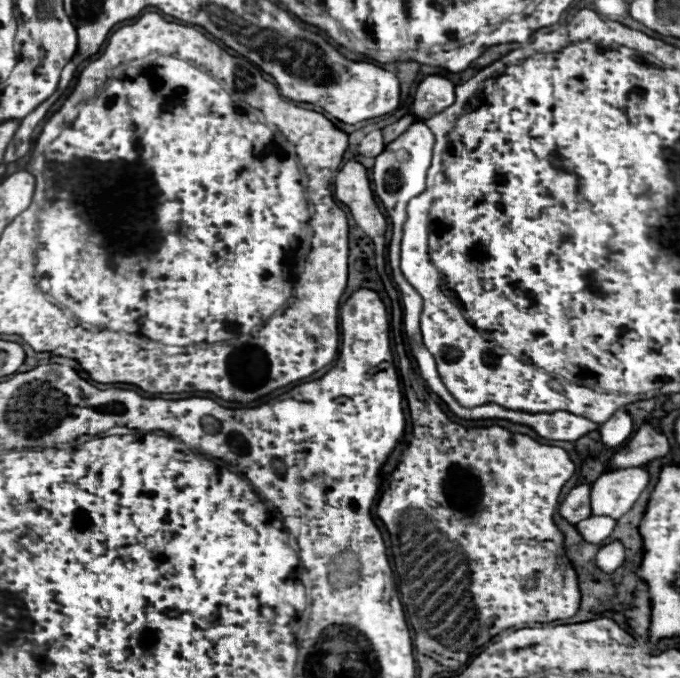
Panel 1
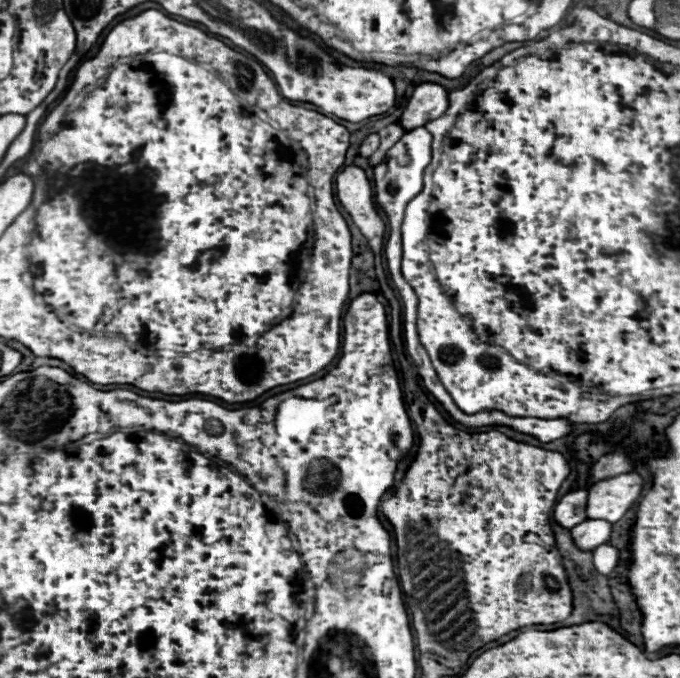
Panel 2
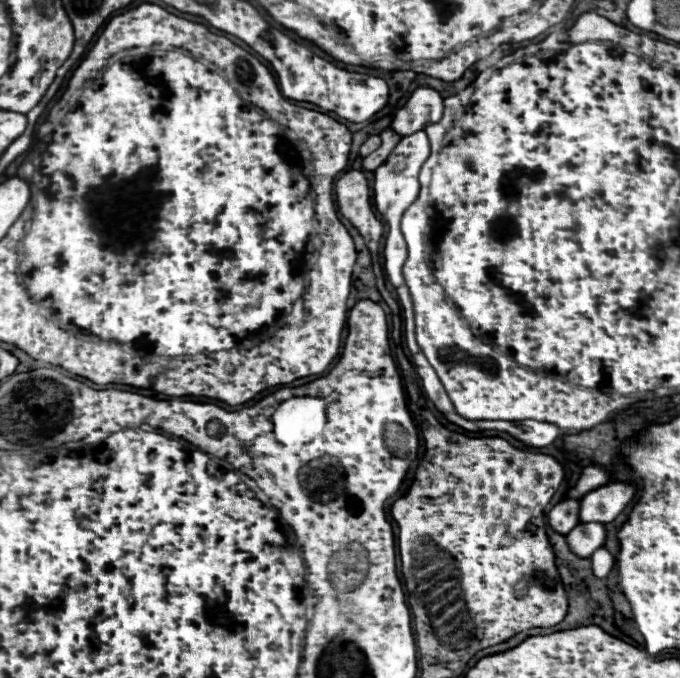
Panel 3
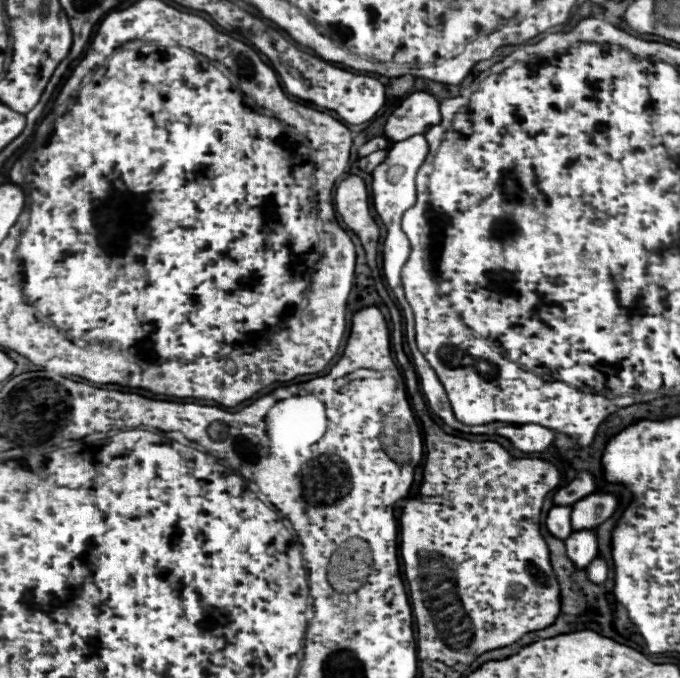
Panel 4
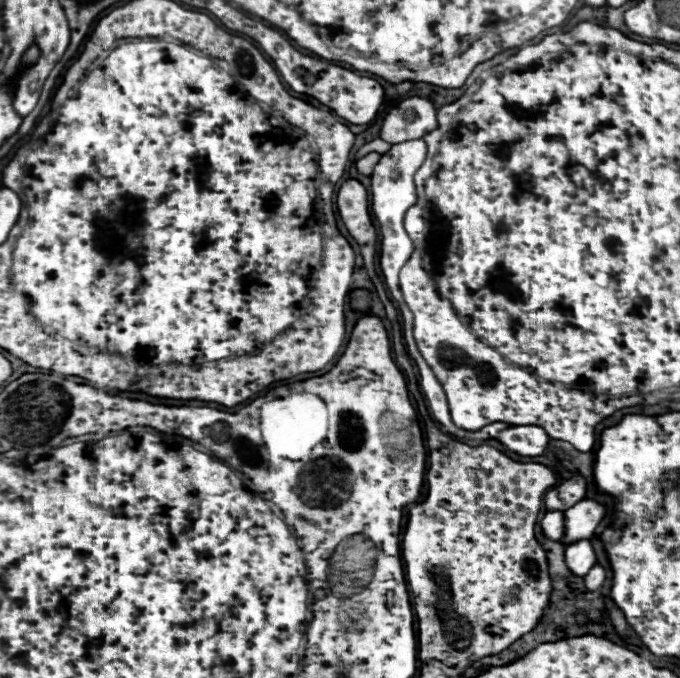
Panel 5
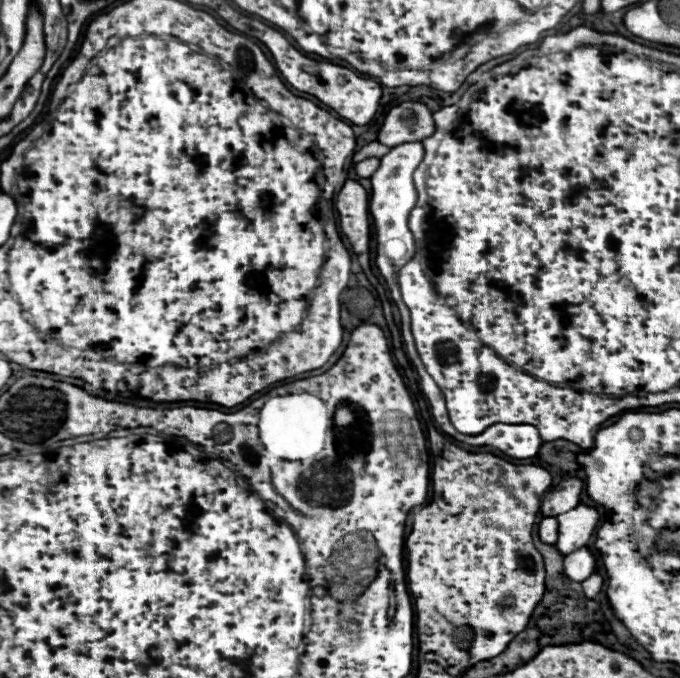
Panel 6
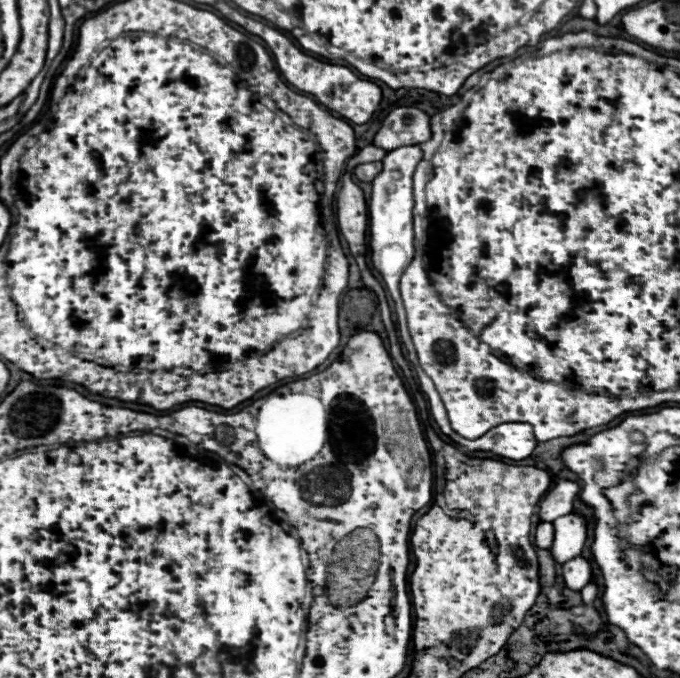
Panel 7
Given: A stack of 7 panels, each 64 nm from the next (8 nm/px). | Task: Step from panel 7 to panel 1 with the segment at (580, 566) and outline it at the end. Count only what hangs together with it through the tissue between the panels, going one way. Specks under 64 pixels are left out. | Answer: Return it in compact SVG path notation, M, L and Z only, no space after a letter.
M588 516L586 520L578 522L576 524L580 534L584 536L586 542L592 542L592 544L598 544L602 542L604 538L608 538L616 526L616 522L610 518L610 516Z

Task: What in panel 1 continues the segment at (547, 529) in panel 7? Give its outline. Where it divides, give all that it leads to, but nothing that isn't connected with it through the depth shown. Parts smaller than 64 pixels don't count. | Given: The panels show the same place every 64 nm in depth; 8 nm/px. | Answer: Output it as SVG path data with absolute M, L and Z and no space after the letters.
M580 484L580 486L572 488L568 492L568 496L564 498L564 502L560 504L560 514L570 524L578 524L586 516L590 516L590 512L592 512L592 508L590 508L590 492L592 492L592 484Z

